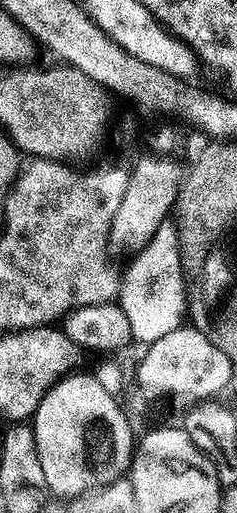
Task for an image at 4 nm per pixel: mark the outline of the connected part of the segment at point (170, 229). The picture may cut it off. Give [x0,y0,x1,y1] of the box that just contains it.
[120,220,188,344]

